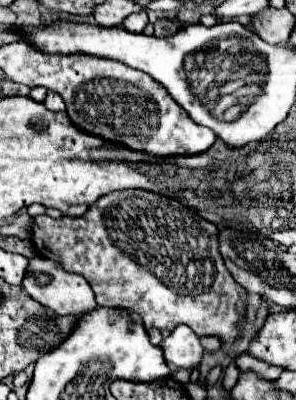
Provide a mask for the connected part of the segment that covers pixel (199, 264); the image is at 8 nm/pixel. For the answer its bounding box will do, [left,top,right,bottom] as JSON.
[32,190,248,344]

